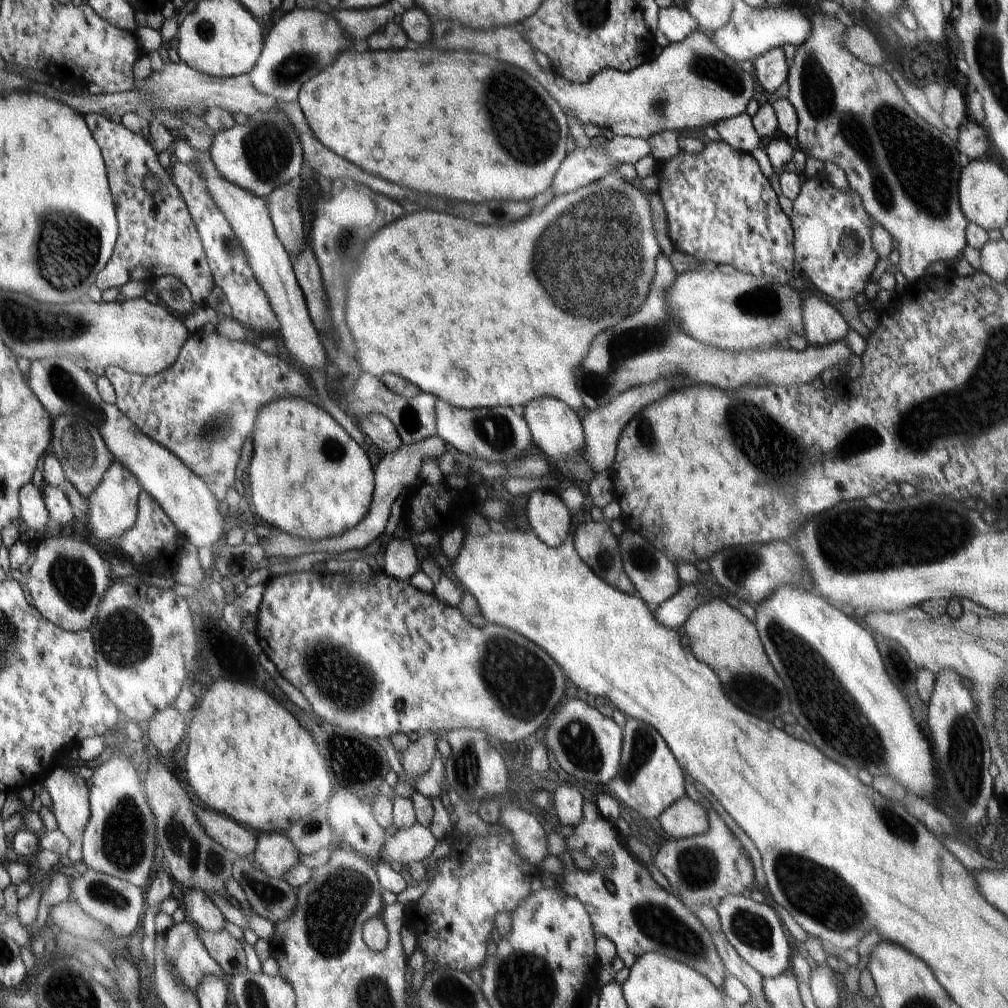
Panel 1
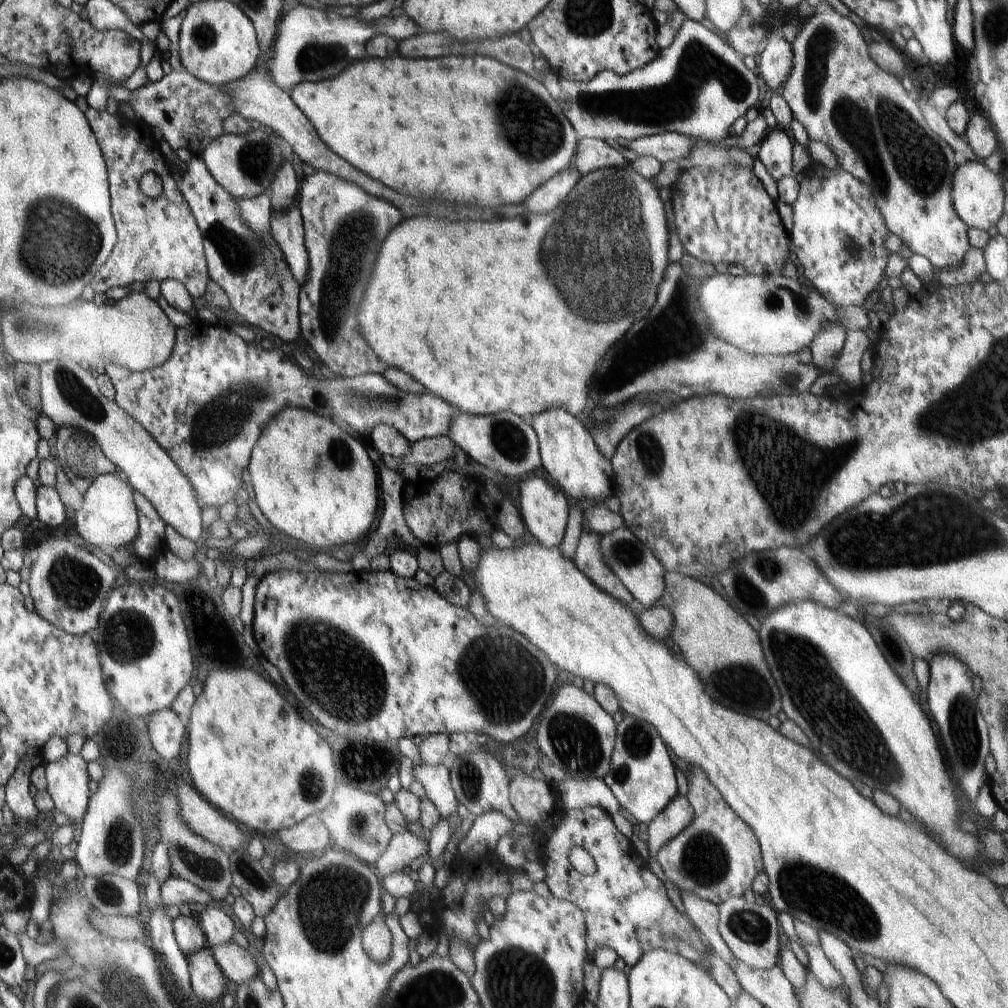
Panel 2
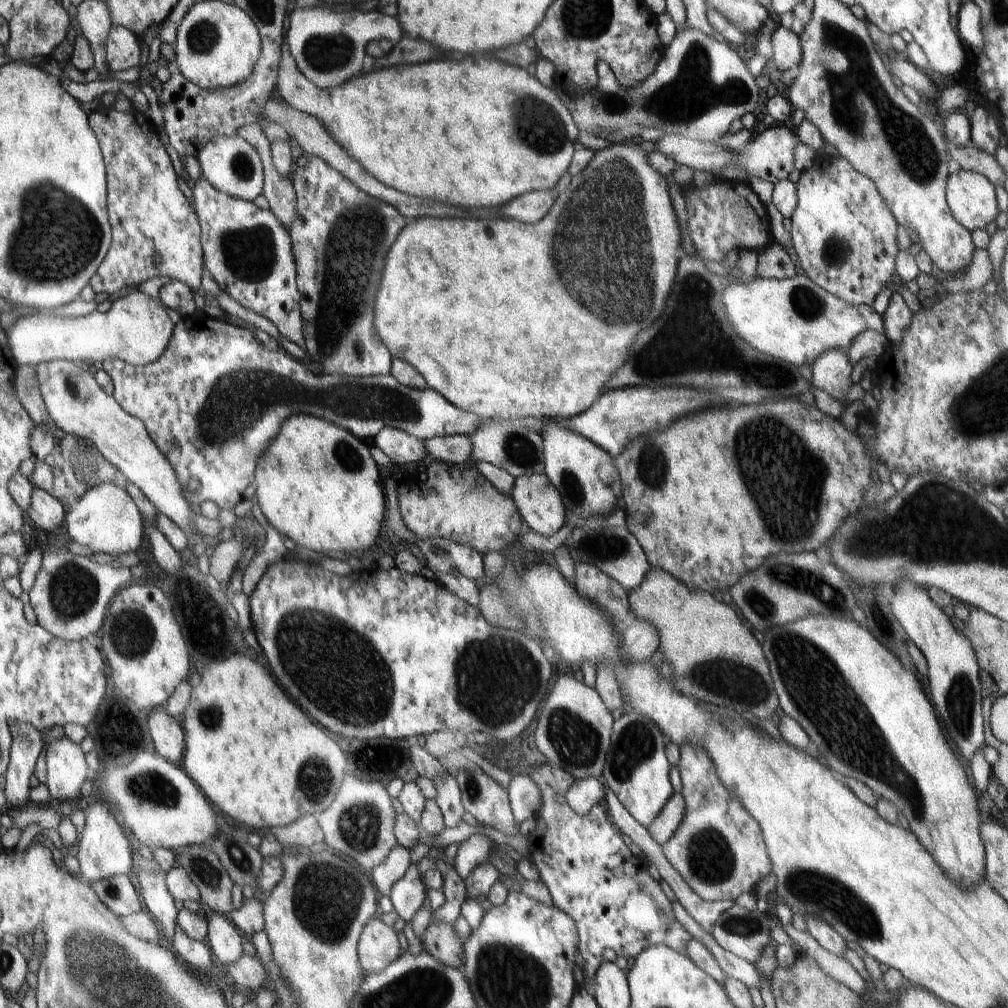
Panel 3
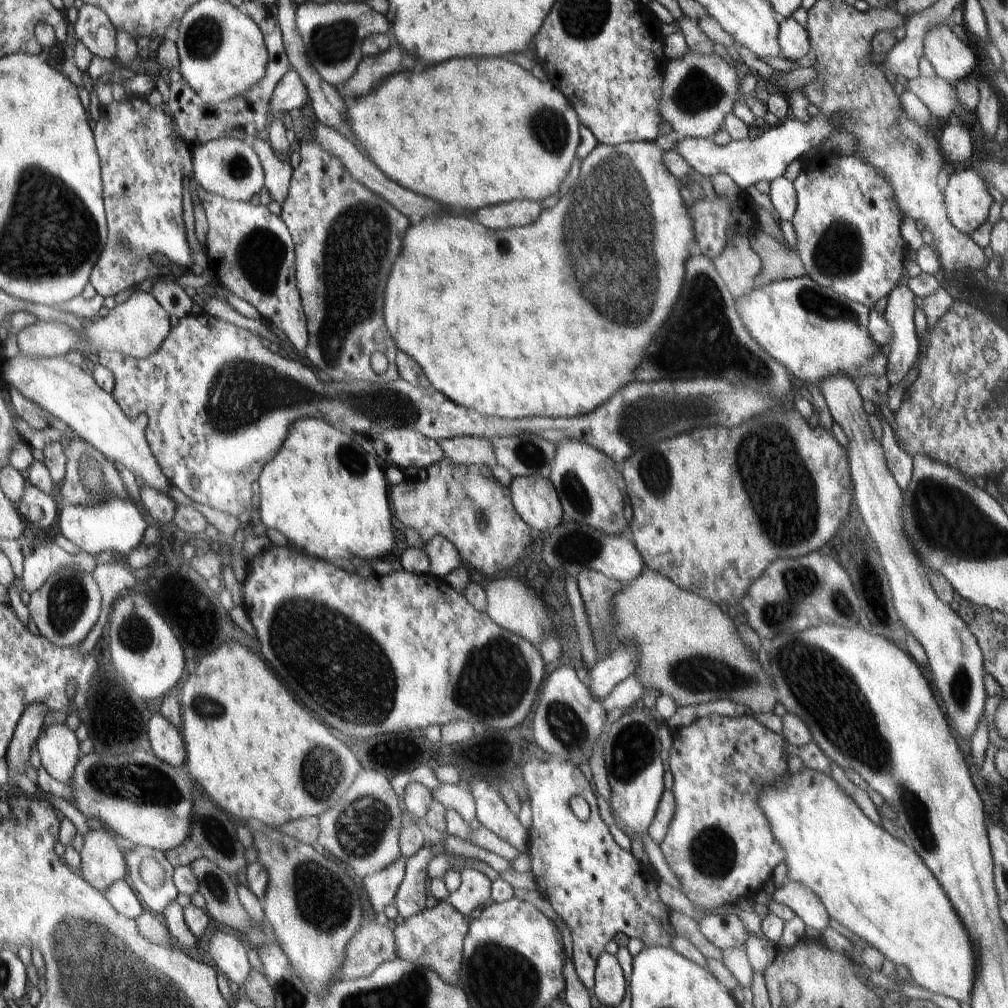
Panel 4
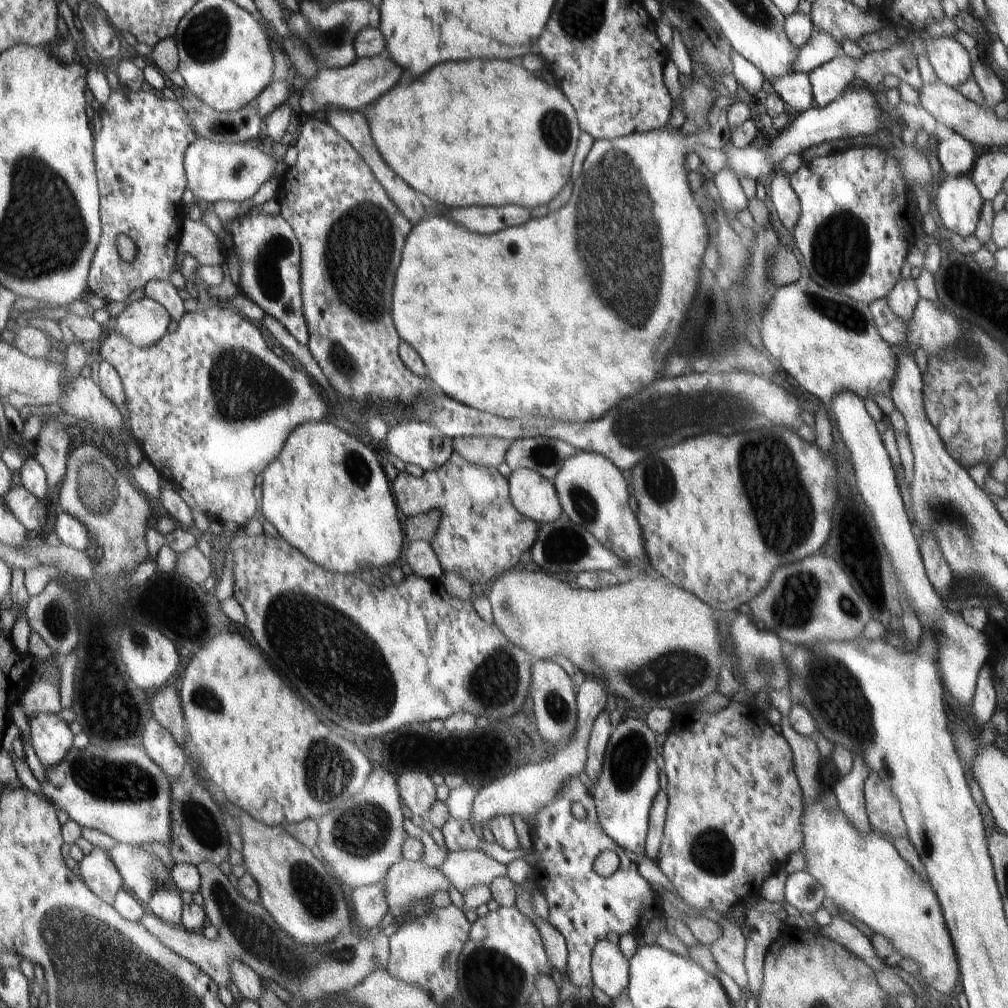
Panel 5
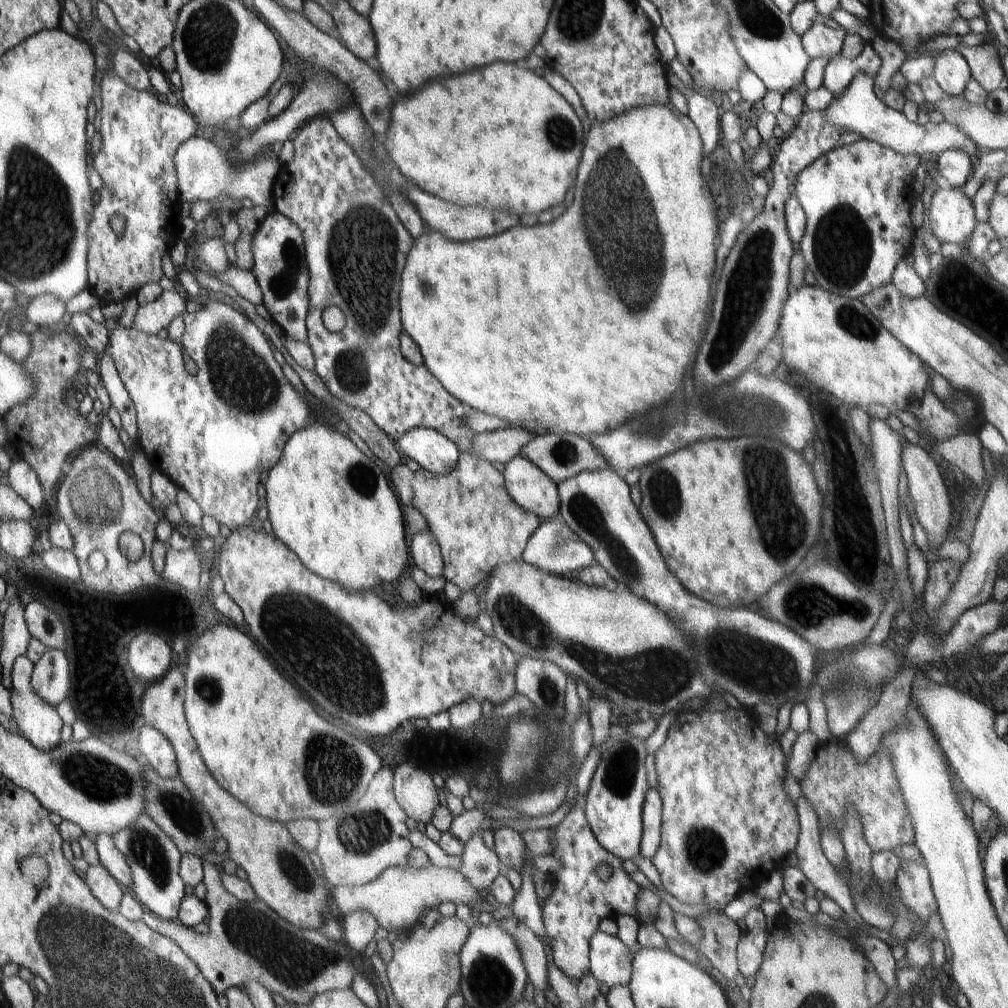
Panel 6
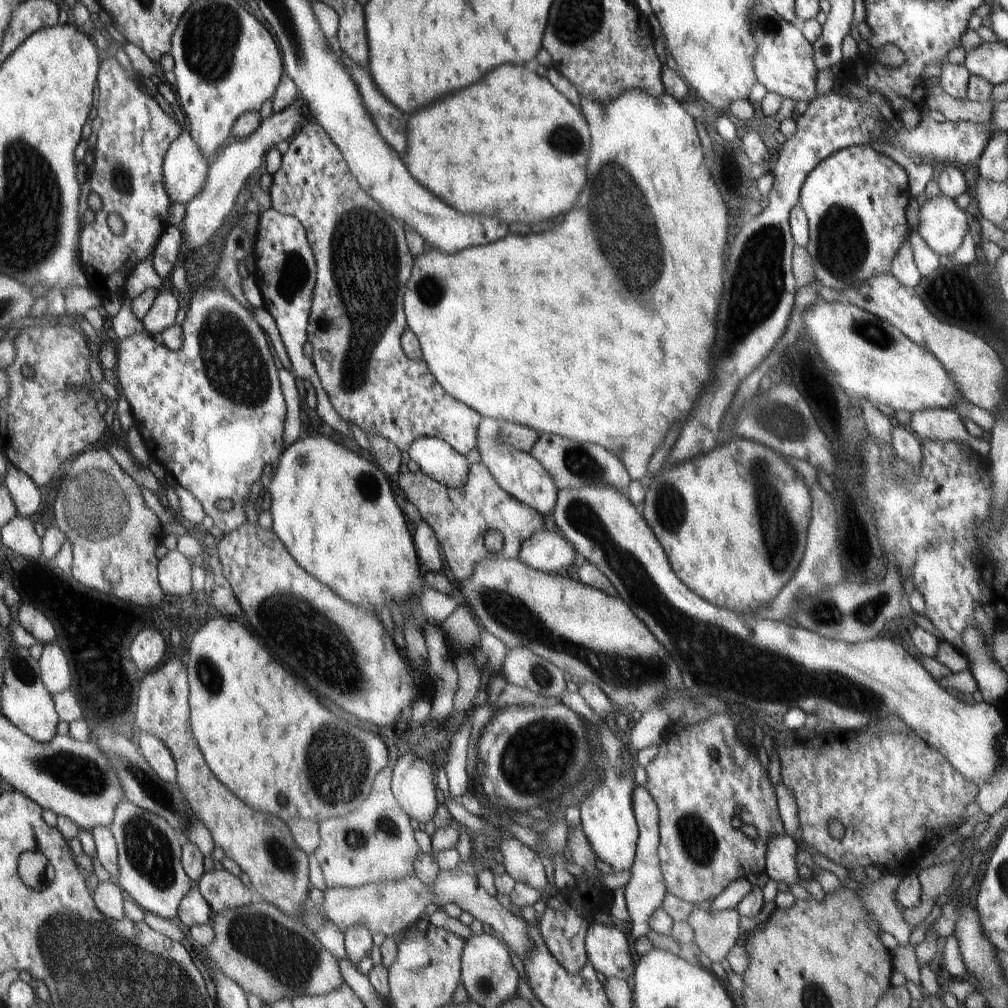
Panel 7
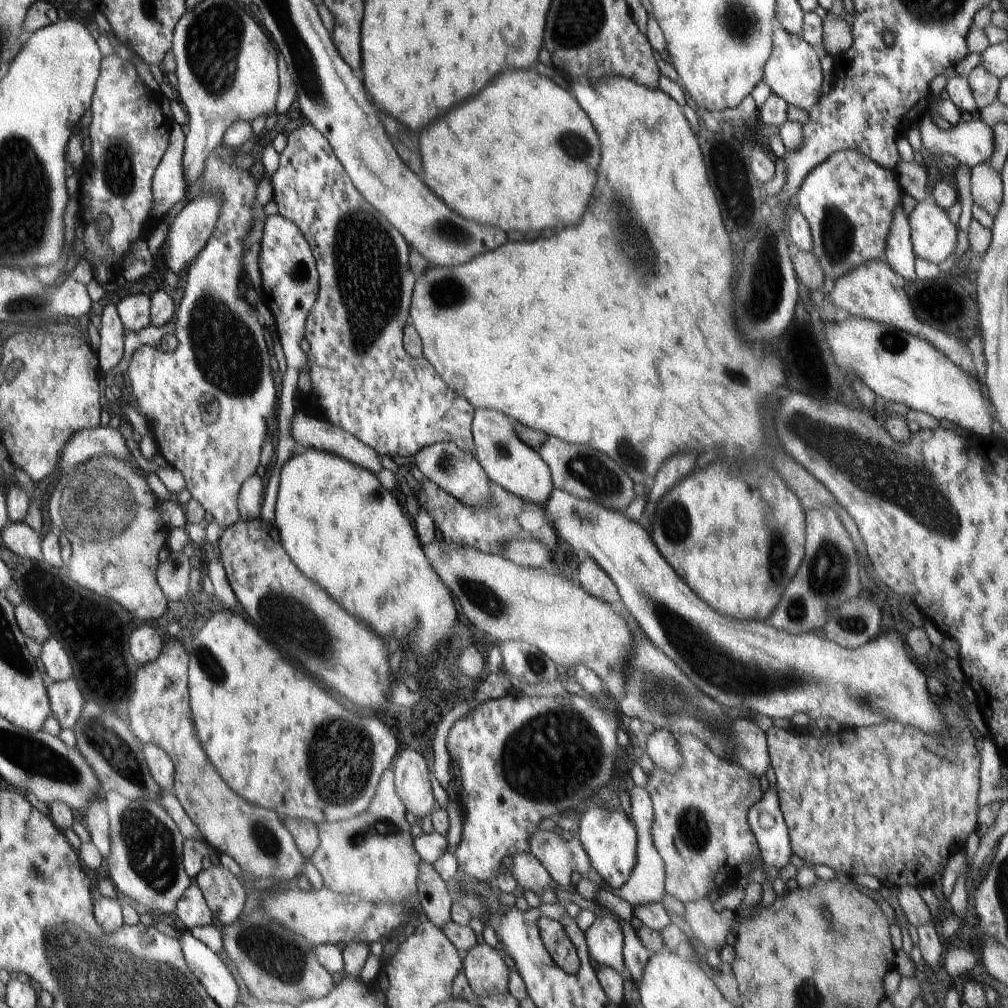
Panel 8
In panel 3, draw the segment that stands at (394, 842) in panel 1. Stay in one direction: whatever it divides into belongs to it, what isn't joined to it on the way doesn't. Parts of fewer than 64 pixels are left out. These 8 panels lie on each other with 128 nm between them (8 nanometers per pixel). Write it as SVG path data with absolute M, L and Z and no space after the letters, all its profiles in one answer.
M397 844L396 848L388 854L388 858L371 870L369 875L372 884L382 896L390 896L392 886L406 874L410 862L410 851Z

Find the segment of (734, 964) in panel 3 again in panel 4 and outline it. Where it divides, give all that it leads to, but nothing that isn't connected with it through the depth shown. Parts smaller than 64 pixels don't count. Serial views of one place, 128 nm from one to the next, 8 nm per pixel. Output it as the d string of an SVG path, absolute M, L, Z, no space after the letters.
M670 910L669 922L670 926L675 930L676 935L682 935L690 940L706 958L722 961L721 949L716 948L714 944L710 944L710 940L700 932L698 921L680 912Z

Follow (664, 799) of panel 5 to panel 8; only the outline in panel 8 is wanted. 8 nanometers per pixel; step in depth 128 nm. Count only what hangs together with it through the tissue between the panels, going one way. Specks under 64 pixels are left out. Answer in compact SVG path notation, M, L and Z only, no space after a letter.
M630 785L629 790L630 803L632 808L632 821L637 832L637 853L636 864L628 877L628 880L620 886L620 888L612 888L610 884L604 882L600 885L600 889L606 890L626 900L630 906L640 906L640 904L648 904L648 902L660 903L665 895L665 866L662 857L652 842L652 822L654 822L653 804L648 791L644 787L636 787Z

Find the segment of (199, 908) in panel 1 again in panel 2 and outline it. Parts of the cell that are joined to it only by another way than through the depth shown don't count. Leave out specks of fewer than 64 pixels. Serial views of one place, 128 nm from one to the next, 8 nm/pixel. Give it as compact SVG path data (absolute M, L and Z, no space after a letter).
M208 904L204 911L196 915L206 936L208 946L222 946L234 942L234 920L225 914L220 906Z

